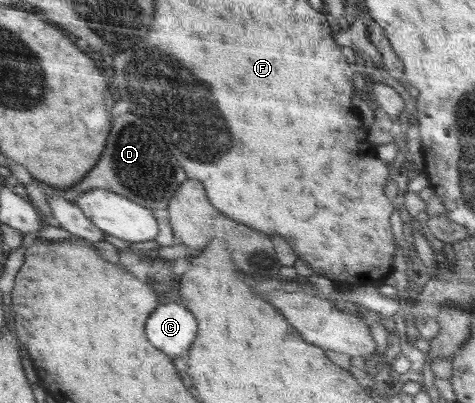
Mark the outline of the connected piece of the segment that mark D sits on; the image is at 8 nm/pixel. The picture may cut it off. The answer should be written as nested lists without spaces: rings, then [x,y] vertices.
[[[124,114],[120,118],[114,118],[112,132],[108,136],[108,144],[106,144],[96,168],[92,168],[92,172],[88,172],[88,176],[84,180],[67,189],[55,188],[35,180],[27,185],[26,192],[29,203],[34,206],[38,217],[44,222],[46,218],[53,216],[48,202],[49,194],[55,194],[74,202],[79,195],[95,188],[104,188],[120,196],[126,196],[128,200],[135,201],[136,204],[140,204],[148,211],[166,210],[169,200],[177,188],[186,181],[186,174],[174,172],[176,168],[178,168],[178,162],[168,152],[166,144],[154,132],[154,128],[148,128],[148,124],[144,124],[134,114]]]

